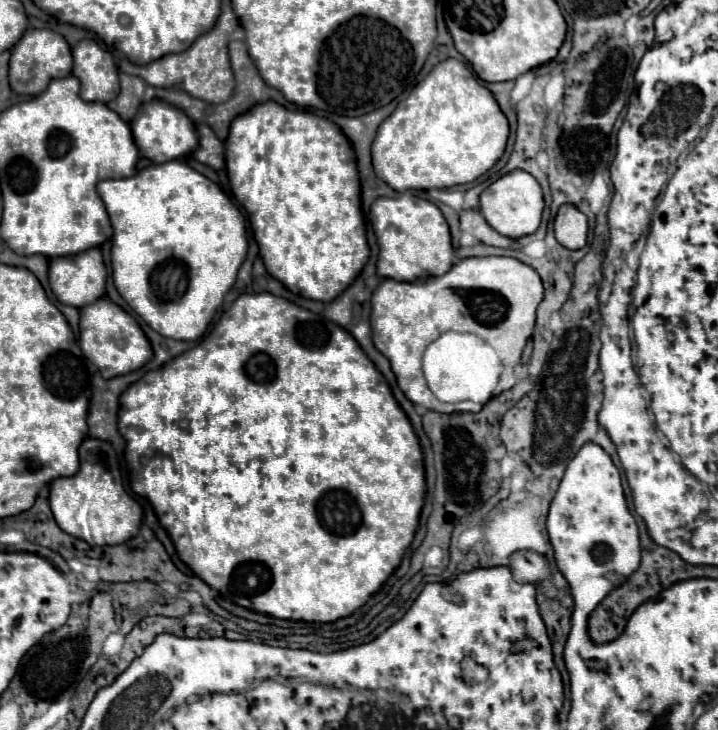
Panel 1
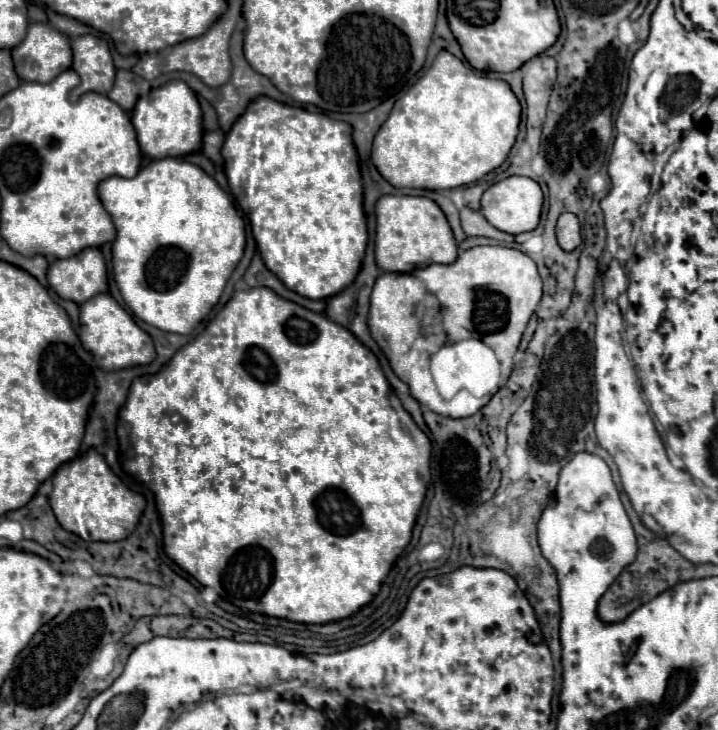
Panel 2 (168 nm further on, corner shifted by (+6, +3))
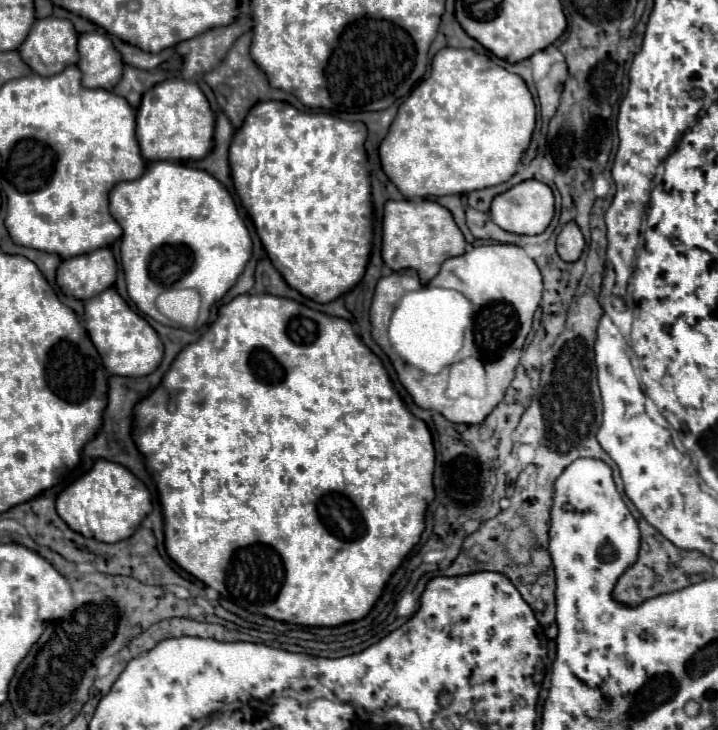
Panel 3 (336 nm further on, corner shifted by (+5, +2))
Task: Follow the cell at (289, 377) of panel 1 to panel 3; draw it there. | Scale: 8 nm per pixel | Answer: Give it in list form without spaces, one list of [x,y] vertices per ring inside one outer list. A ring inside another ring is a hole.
[[[242,294],[218,310],[216,322],[200,340],[180,350],[162,384],[136,406],[132,436],[146,456],[146,466],[158,486],[168,556],[194,578],[218,590],[226,600],[280,622],[340,626],[362,620],[381,597],[394,570],[401,566],[414,544],[418,544],[428,502],[434,500],[434,446],[430,430],[404,406],[380,358],[356,336],[348,320],[272,294]]]

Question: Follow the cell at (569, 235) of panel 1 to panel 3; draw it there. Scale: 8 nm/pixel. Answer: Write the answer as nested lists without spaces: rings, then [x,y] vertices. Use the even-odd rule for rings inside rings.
[[[568,222],[562,232],[558,234],[558,254],[564,262],[576,262],[584,250],[584,236],[580,232],[580,228],[574,222]]]

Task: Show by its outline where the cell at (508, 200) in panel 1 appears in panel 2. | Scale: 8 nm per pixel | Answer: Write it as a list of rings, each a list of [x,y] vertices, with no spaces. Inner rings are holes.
[[[511,175],[495,185],[491,185],[483,197],[481,197],[481,213],[483,217],[497,227],[499,231],[511,233],[511,235],[519,235],[525,231],[533,231],[539,223],[539,215],[541,215],[541,207],[543,207],[543,193],[541,187],[537,185],[537,181],[523,177],[523,175]]]

